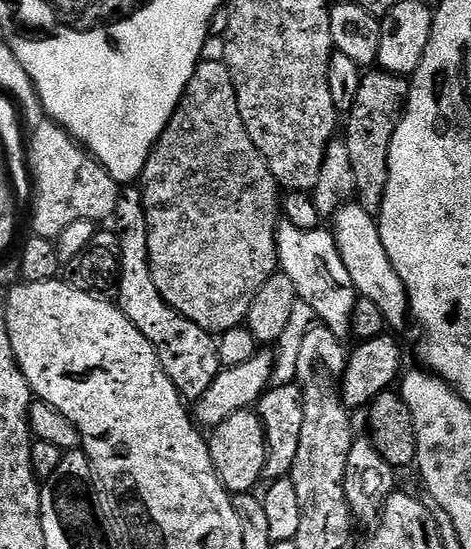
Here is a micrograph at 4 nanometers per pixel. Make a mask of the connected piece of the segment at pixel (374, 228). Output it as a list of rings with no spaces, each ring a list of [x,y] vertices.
[[[346,203],[341,206],[335,215],[337,246],[343,255],[345,266],[358,294],[364,300],[366,297],[367,300],[374,301],[382,318],[408,318],[411,313],[409,290],[406,288],[404,278],[393,266],[393,260],[389,258],[378,218],[374,214],[372,217],[368,212],[372,213],[361,203]]]

